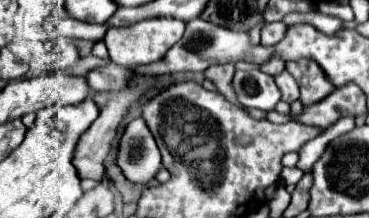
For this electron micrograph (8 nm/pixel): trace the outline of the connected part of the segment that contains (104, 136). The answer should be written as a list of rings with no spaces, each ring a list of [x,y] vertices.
[[[135,74],[135,78],[129,82],[127,88],[119,90],[119,92],[95,92],[93,94],[93,102],[99,106],[99,118],[95,120],[95,124],[91,124],[89,132],[85,132],[85,136],[81,136],[79,144],[77,144],[77,158],[75,158],[75,168],[79,172],[81,178],[93,178],[93,180],[101,180],[105,176],[105,158],[111,150],[111,142],[117,134],[117,128],[121,124],[121,120],[125,118],[125,114],[129,112],[129,108],[133,104],[139,102],[139,98],[155,86],[155,78],[145,78],[141,74]]]

